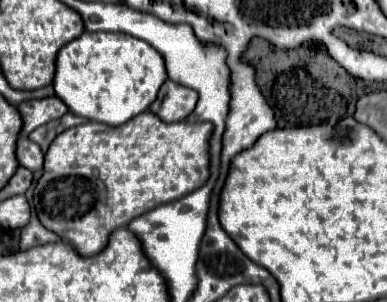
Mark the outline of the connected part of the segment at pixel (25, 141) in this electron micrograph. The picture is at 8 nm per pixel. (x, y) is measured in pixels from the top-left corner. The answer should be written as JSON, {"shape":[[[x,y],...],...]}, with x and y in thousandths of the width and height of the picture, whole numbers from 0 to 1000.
{"shape":[[[49,457],[49,543],[90,570],[111,556],[111,536],[116,536],[116,510],[106,503],[106,490],[75,457]]]}

